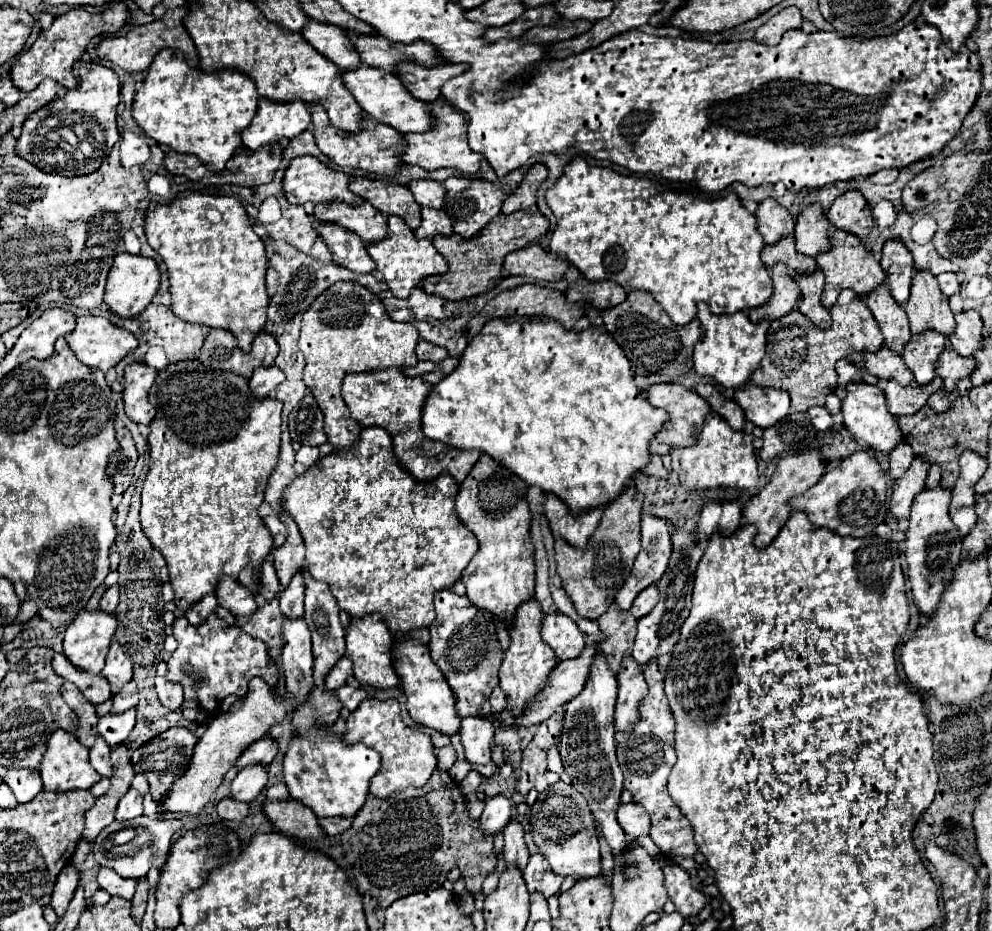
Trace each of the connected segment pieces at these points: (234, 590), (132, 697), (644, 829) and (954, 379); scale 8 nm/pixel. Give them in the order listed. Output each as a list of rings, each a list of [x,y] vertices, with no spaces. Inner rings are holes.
[[[220,577],[220,585],[216,587],[216,597],[218,605],[228,609],[236,619],[248,619],[258,611],[254,595],[232,577]]]
[[[128,681],[120,689],[120,693],[116,693],[112,697],[112,703],[114,703],[112,705],[114,713],[122,713],[122,711],[126,711],[130,707],[136,707],[138,705],[138,687],[136,687],[136,681]]]
[[[626,803],[618,807],[618,823],[630,841],[638,839],[640,835],[650,833],[650,817],[636,803]]]
[[[944,349],[938,357],[938,363],[936,363],[936,375],[942,377],[944,381],[944,391],[950,393],[956,383],[964,377],[968,377],[972,373],[972,369],[976,367],[976,359],[974,357],[960,357],[956,351],[952,349]]]

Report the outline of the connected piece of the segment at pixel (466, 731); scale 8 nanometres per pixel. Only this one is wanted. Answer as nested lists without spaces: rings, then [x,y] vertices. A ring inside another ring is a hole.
[[[464,717],[460,727],[460,739],[470,763],[490,763],[490,743],[494,739],[494,723],[488,717]]]

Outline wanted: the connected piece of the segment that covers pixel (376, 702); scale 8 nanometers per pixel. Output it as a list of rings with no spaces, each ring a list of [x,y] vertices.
[[[364,699],[358,709],[354,709],[346,719],[346,733],[342,735],[344,745],[364,743],[376,749],[382,757],[380,771],[370,781],[370,795],[386,799],[390,793],[402,791],[406,787],[422,787],[430,773],[436,769],[436,753],[430,741],[430,735],[420,733],[418,729],[406,727],[400,717],[400,707],[396,699]]]

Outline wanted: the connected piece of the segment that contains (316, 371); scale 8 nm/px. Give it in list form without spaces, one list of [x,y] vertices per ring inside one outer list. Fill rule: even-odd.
[[[342,281],[326,289],[302,315],[298,347],[306,357],[304,383],[324,413],[324,433],[336,451],[354,447],[362,431],[360,423],[350,417],[350,411],[340,395],[344,375],[370,373],[376,369],[384,371],[388,367],[416,367],[418,339],[420,335],[414,325],[392,321],[374,293],[350,281]]]

